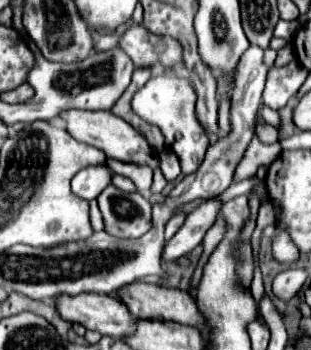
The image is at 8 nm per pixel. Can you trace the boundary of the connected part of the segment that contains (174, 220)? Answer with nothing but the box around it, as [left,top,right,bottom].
[164,214,186,241]

